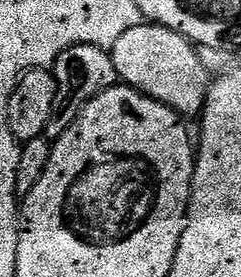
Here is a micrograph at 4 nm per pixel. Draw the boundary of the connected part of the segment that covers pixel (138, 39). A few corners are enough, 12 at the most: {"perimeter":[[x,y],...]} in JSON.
{"perimeter":[[167,27],[113,40],[119,80],[183,117],[202,115],[212,75]]}

